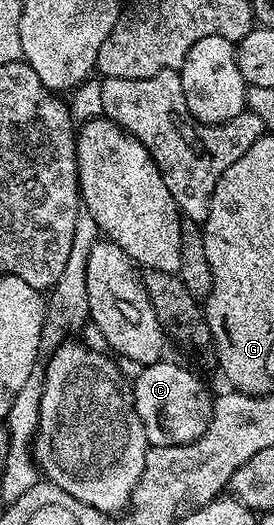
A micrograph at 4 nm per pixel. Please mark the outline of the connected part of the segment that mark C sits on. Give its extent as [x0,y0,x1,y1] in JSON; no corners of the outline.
[132,359,213,447]

